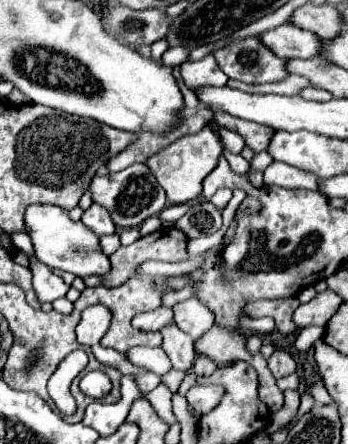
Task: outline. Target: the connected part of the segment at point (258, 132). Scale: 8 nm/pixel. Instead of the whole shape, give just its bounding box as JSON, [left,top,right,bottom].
[214,111,273,153]

